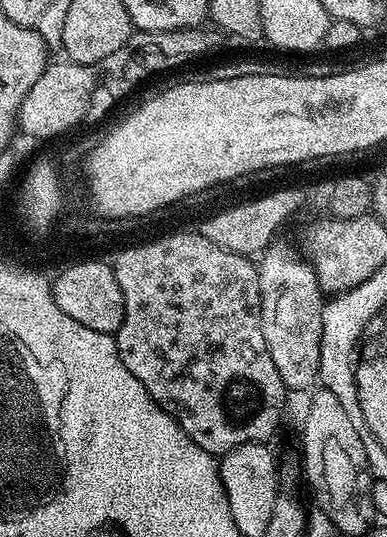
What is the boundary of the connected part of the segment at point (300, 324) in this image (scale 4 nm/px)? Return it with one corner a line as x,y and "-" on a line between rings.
272,243
269,250
262,253
261,258
263,261
258,261
257,267
259,269
259,297
261,298
261,334
265,334
265,346
269,346
269,358
273,358
273,366
277,366
277,374
281,374
281,382
285,387
292,393
303,391
306,393
316,387
319,379
325,293
310,263
303,258
298,260
291,253
289,245

